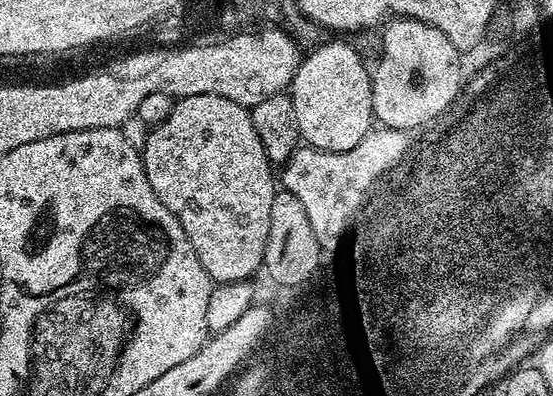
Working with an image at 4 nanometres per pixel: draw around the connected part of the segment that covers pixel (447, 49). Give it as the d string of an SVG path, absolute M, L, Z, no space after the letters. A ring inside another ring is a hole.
M396 16L384 23L381 28L381 37L384 42L383 58L374 65L371 72L371 97L373 98L373 110L375 111L374 119L378 121L382 127L392 128L393 130L401 130L402 132L410 133L411 128L419 128L423 130L432 122L439 119L439 116L446 111L447 107L455 102L459 97L460 92L465 87L465 76L463 80L463 68L459 65L459 56L461 56L460 49L453 46L453 42L445 34L441 34L441 30L437 30L433 26L429 26L420 20L414 20L408 16Z

